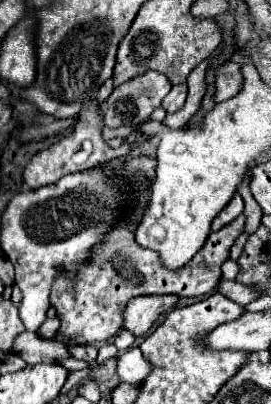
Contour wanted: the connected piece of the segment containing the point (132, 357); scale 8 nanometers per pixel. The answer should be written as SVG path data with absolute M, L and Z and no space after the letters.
M130 347L118 359L118 377L122 383L142 383L148 371L152 371L152 365L138 347Z

